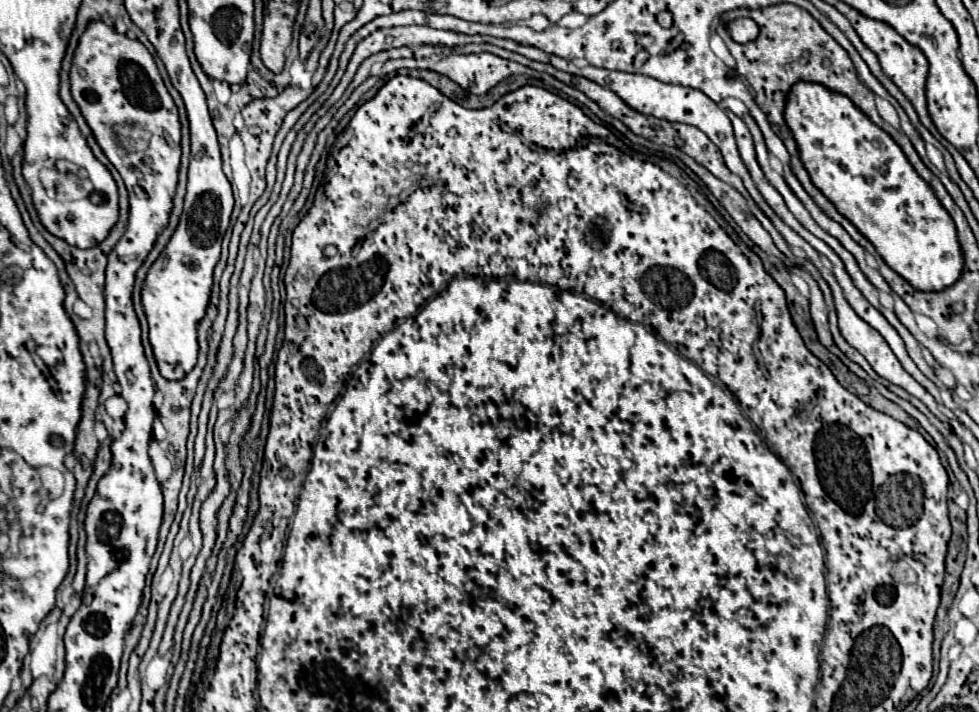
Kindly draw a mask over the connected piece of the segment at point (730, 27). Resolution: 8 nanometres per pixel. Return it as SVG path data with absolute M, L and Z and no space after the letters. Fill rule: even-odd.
M733 19L725 23L725 27L735 43L749 43L753 41L753 37L759 35L759 27L753 19Z

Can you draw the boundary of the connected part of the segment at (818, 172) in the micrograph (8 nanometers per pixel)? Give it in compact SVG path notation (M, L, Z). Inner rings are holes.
M797 83L787 95L785 119L791 127L801 151L801 161L811 181L833 201L837 211L845 215L879 251L885 263L907 279L919 291L941 291L953 285L963 271L963 253L951 215L941 207L931 187L913 171L905 153L897 143L881 131L861 109L845 95L833 93L817 83Z

